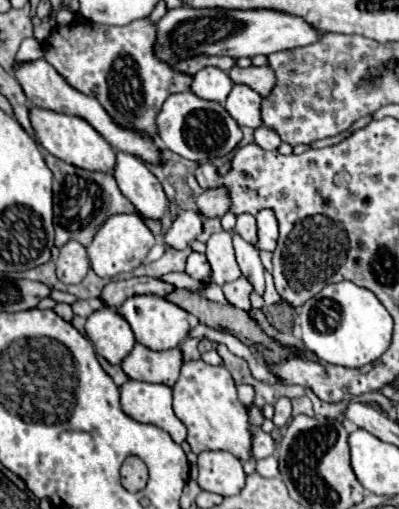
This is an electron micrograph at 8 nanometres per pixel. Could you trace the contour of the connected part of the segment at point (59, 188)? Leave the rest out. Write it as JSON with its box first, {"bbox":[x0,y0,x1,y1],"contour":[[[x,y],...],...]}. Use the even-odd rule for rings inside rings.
{"bbox":[44,152,138,248],"contour":[[[44,152],[44,160],[54,174],[54,228],[56,228],[56,246],[62,248],[68,240],[76,240],[82,246],[88,246],[100,226],[114,214],[138,214],[138,210],[120,194],[116,180],[108,172],[90,172],[66,164],[64,160]]]}

